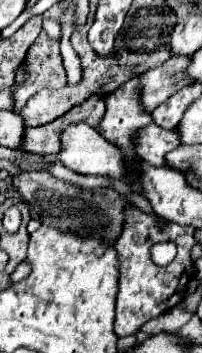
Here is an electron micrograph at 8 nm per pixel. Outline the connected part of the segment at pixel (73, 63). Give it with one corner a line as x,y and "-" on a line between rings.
62,18
62,42
60,42
60,50
62,50
62,60
64,60
64,68
68,74
68,84
70,86
78,86
82,80
82,66
80,66
80,58
74,52
72,44
70,44
70,34
72,34
72,18

